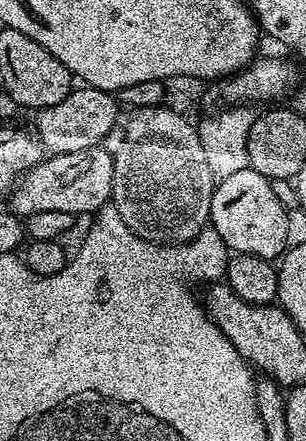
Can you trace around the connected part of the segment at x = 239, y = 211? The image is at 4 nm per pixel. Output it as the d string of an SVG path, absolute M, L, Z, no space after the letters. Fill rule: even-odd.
M249 168L236 172L232 176L221 179L215 185L214 195L210 201L209 225L220 235L227 251L234 254L251 254L261 258L277 259L287 249L288 220L287 209L283 206L279 191L274 191L275 183L271 179L260 176L260 172Z

